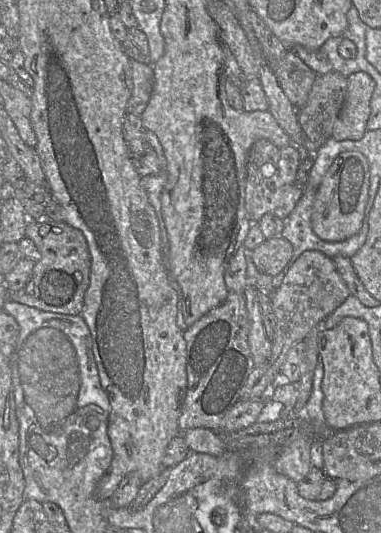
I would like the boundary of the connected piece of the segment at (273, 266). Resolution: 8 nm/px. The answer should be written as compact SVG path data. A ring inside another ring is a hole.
M278 236L266 239L254 250L248 252L259 273L274 277L292 258L293 247L288 240Z

